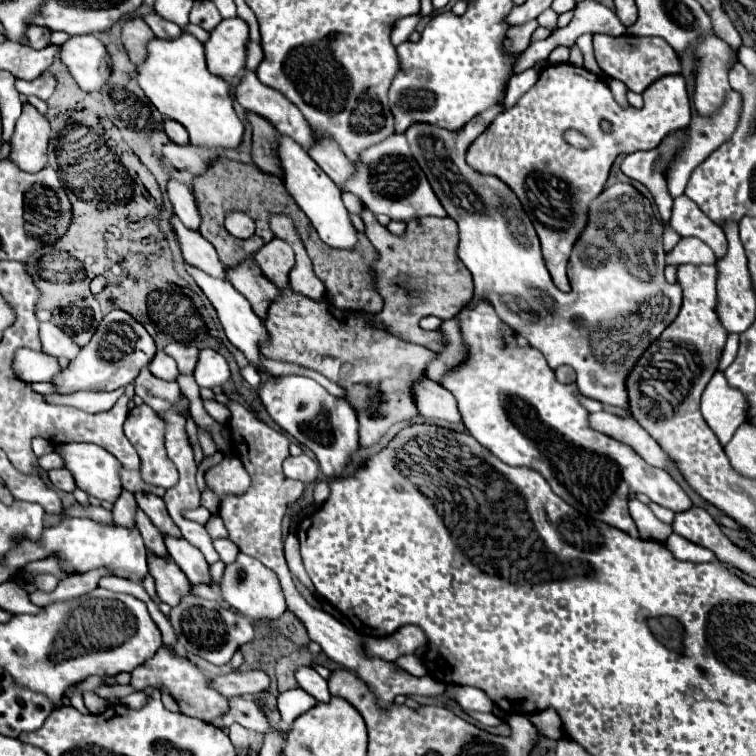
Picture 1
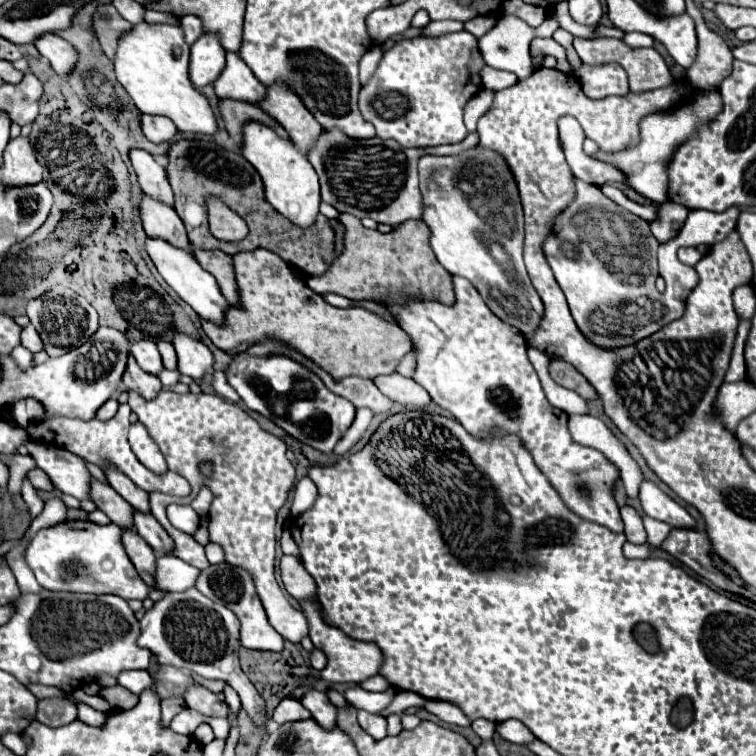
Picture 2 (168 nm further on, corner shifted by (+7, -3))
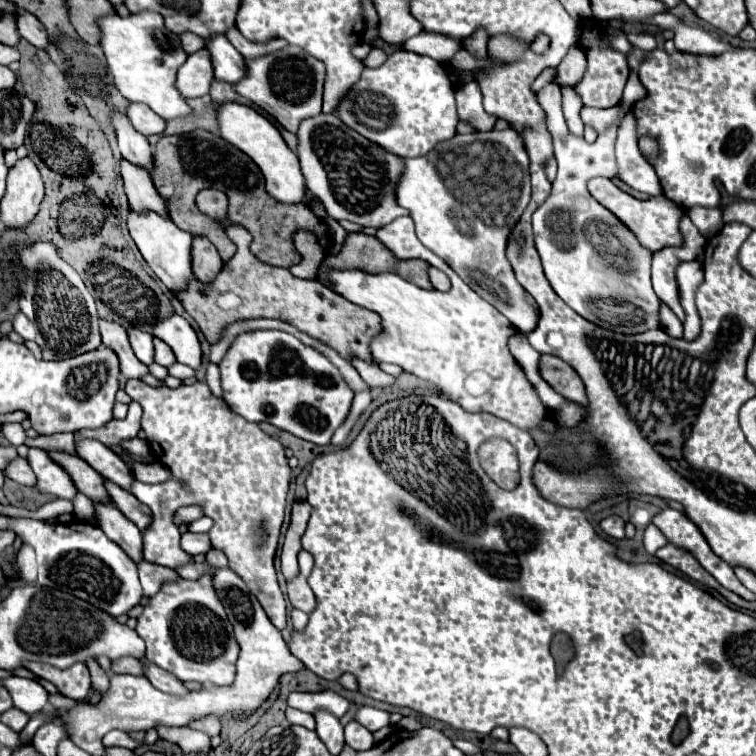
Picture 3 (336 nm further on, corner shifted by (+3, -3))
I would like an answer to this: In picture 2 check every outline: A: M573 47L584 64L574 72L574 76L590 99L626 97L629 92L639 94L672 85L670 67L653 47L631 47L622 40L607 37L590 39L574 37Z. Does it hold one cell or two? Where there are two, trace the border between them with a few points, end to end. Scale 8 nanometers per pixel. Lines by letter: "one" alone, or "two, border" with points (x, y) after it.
A: two, border (584, 64), (618, 64), (626, 72), (630, 91)

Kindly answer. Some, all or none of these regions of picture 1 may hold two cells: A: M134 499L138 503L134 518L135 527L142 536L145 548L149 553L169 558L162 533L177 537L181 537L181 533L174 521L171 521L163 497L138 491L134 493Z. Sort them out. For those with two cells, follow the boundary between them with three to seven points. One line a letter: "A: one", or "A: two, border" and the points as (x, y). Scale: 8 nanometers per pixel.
A: two, border (139, 506), (149, 520), (161, 533)

